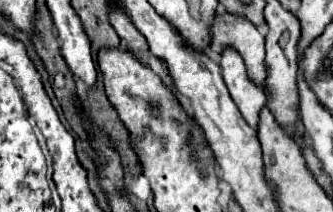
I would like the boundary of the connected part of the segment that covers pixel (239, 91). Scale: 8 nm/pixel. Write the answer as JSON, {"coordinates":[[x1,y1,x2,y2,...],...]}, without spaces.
{"coordinates":[[223,48,221,52,221,74,235,100,239,112,251,128,259,128,259,112,267,102,263,88,259,88,247,74,247,66,235,48]]}

